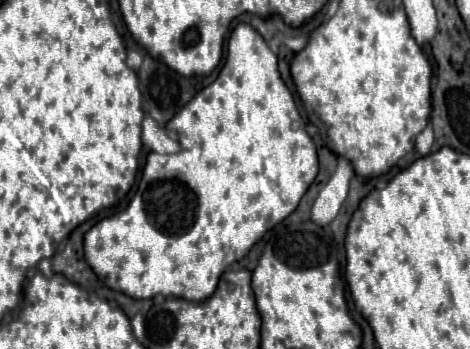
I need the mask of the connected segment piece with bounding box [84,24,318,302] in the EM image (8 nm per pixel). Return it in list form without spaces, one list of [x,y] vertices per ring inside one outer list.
[[[238,24],[236,26],[236,30],[230,34],[230,40],[228,40],[228,56],[226,56],[226,64],[224,64],[222,72],[218,74],[218,78],[208,88],[200,90],[182,108],[182,112],[178,112],[166,124],[166,132],[170,138],[180,142],[182,150],[178,154],[168,154],[168,156],[160,156],[156,152],[148,154],[148,162],[142,170],[142,180],[140,180],[138,190],[136,190],[134,198],[130,200],[128,208],[124,212],[110,216],[110,218],[104,218],[90,232],[86,232],[86,236],[84,236],[84,258],[108,288],[124,292],[132,298],[154,298],[154,296],[162,294],[162,296],[174,296],[174,298],[186,298],[192,302],[200,302],[200,300],[206,300],[208,296],[212,296],[220,276],[224,274],[224,270],[228,266],[242,260],[250,252],[250,248],[268,230],[272,230],[276,224],[280,224],[284,218],[288,218],[296,210],[300,198],[306,194],[308,186],[312,184],[312,180],[318,174],[318,156],[316,156],[316,146],[304,128],[304,120],[296,110],[294,98],[292,98],[290,90],[286,88],[280,72],[278,72],[276,54],[268,48],[264,38],[250,24]]]

